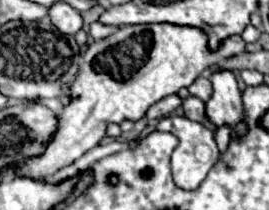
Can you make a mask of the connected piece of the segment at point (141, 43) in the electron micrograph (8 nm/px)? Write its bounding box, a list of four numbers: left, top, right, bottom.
[25,24,245,180]

